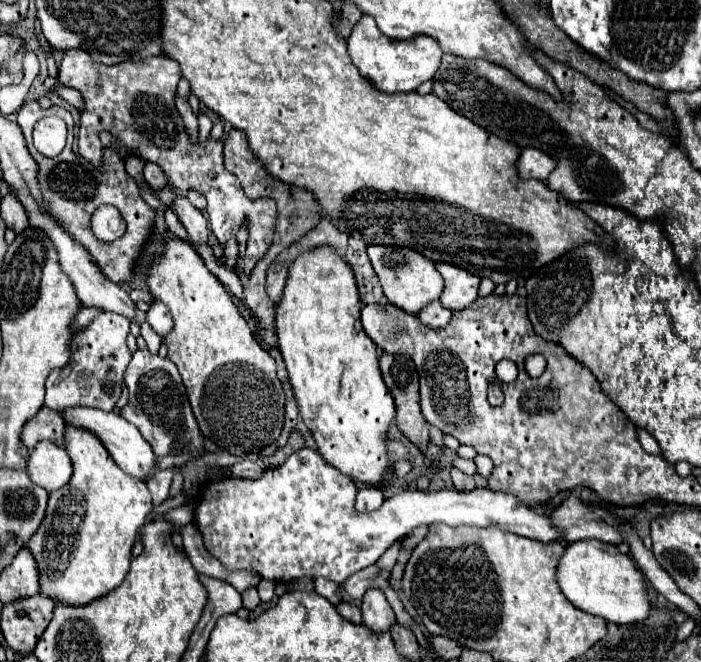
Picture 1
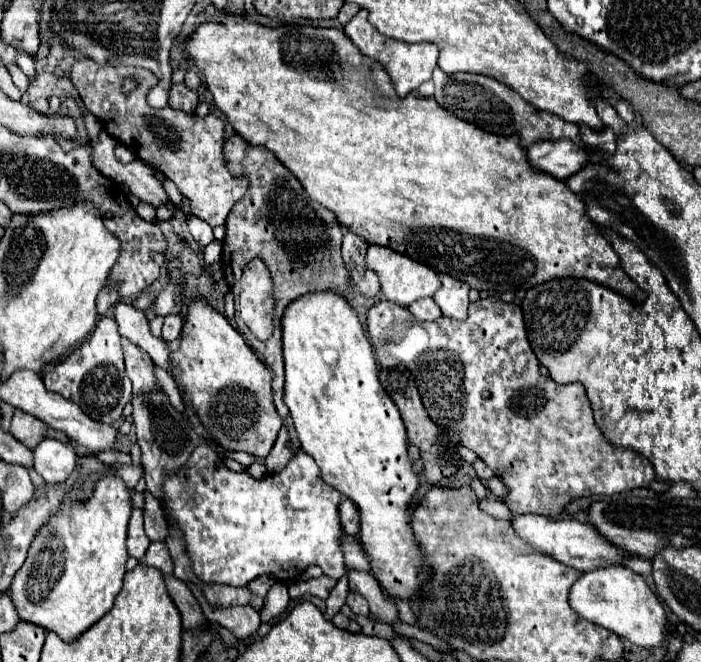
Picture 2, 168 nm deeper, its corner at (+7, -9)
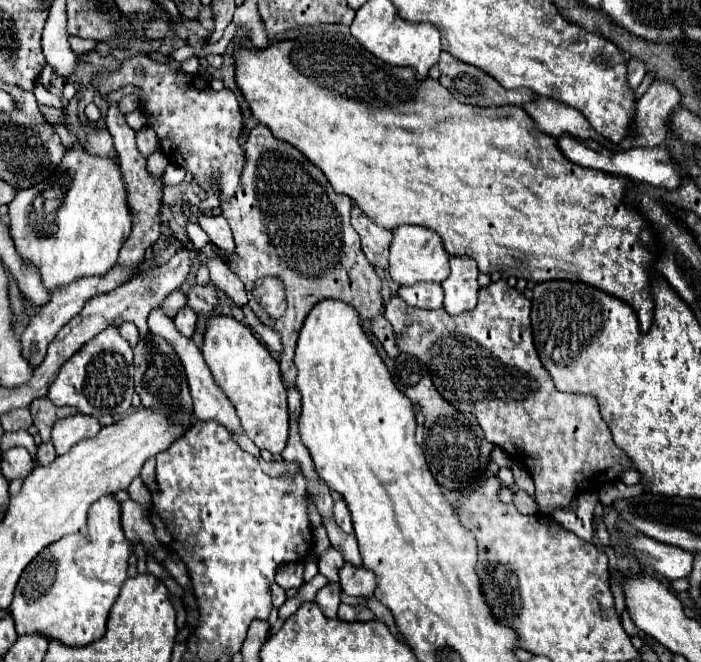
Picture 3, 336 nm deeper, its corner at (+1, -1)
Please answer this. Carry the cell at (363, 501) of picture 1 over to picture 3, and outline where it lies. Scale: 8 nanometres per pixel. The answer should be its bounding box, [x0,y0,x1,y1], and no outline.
[333,499,353,533]

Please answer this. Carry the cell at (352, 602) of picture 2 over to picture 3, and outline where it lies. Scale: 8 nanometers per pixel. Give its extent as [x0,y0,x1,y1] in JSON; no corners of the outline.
[339,563,375,597]

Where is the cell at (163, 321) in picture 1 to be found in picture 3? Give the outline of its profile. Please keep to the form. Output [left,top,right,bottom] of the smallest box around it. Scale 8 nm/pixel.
[175,307,197,337]

